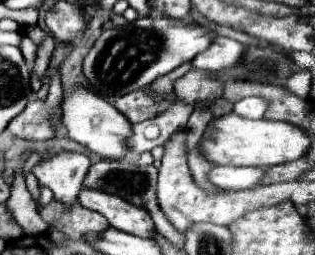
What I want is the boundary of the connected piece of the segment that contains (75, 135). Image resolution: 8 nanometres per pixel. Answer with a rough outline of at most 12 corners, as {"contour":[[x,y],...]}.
{"contour":[[87,87],[63,95],[61,123],[101,157],[125,157],[131,123]]}

